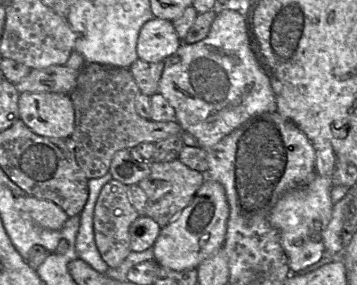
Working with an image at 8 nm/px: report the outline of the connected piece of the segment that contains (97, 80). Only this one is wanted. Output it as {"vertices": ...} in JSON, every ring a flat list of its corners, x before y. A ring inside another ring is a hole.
{"vertices":[[86,63,79,71,70,98,74,107,74,131,70,136,75,159,88,179,109,172,114,154,143,142,157,143,183,132,177,121,155,122,142,118,135,108,139,88,127,68]]}

